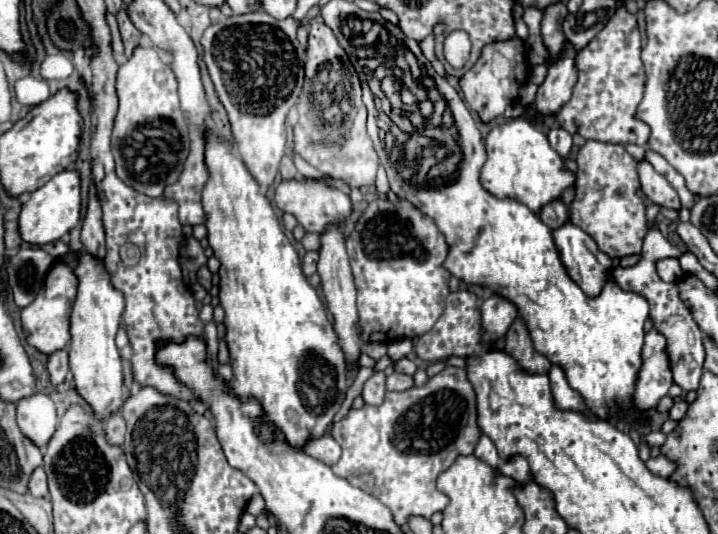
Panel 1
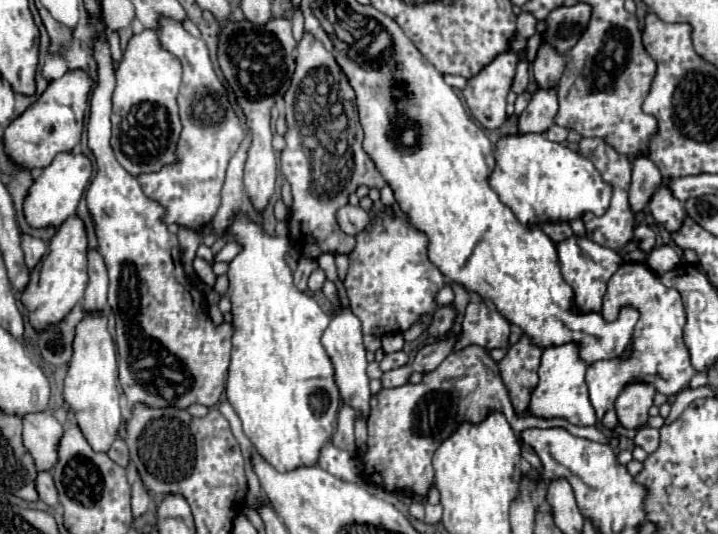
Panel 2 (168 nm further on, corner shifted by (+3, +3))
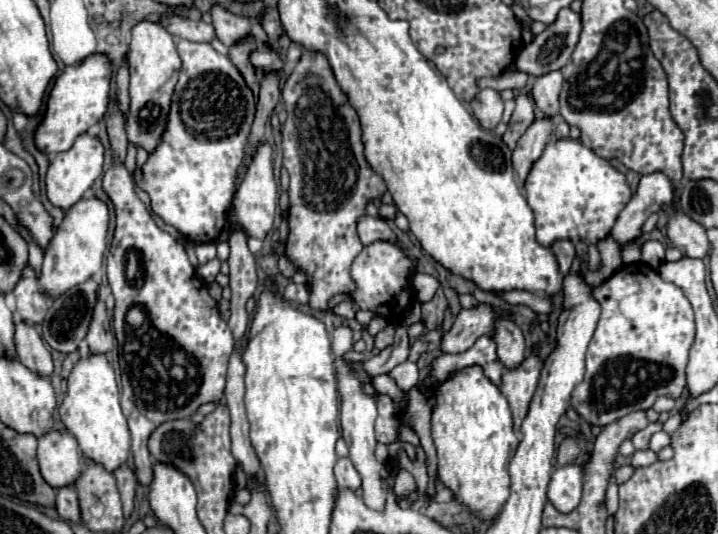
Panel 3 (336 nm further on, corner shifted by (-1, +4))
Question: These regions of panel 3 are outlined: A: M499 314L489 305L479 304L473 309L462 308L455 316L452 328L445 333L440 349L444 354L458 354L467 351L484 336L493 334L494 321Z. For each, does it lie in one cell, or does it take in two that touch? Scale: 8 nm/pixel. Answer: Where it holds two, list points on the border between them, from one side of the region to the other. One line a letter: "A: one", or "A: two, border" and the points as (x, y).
A: one

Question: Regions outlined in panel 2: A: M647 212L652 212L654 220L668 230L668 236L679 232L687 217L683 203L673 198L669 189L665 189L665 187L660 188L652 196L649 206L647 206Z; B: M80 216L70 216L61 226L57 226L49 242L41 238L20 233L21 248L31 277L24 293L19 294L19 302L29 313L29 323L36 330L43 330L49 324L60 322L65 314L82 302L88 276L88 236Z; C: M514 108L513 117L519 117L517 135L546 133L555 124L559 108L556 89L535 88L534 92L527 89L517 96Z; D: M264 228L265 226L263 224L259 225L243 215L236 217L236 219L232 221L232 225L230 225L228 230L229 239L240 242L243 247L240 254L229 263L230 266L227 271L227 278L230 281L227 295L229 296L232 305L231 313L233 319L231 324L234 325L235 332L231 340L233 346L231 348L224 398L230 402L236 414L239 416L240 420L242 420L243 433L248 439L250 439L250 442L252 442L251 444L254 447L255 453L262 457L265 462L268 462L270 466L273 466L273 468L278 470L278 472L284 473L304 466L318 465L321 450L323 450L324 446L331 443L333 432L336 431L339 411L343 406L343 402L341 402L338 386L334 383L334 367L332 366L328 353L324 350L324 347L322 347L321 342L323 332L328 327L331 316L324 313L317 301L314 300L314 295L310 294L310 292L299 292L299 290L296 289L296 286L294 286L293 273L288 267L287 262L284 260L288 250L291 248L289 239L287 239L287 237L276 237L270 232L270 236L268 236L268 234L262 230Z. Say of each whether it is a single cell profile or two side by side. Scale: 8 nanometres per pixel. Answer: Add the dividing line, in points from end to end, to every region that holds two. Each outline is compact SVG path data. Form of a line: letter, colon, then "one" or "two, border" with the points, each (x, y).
A: one
B: two, border (47, 243), (46, 251), (30, 270)
C: two, border (532, 92), (528, 103), (519, 116)
D: one

